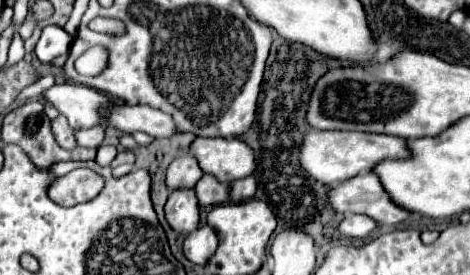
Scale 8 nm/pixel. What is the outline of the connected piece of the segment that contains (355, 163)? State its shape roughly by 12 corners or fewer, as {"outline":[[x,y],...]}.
{"outline":[[311,129],[299,163],[335,187],[385,159],[409,159],[407,139]]}

